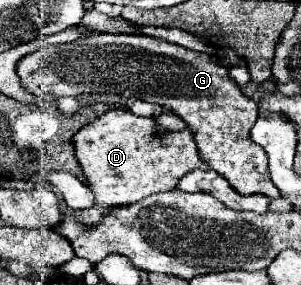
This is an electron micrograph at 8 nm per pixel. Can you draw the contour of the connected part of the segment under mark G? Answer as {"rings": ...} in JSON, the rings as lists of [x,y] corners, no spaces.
{"rings":[[[90,34],[88,38],[44,46],[26,54],[16,64],[16,74],[28,92],[62,96],[80,94],[120,94],[124,98],[140,98],[158,102],[176,112],[192,130],[200,156],[218,170],[230,186],[240,194],[264,194],[280,198],[274,186],[268,160],[262,148],[250,140],[250,128],[258,118],[258,104],[246,98],[240,86],[230,80],[228,66],[220,62],[220,54],[194,52],[166,40],[140,34]]]}

